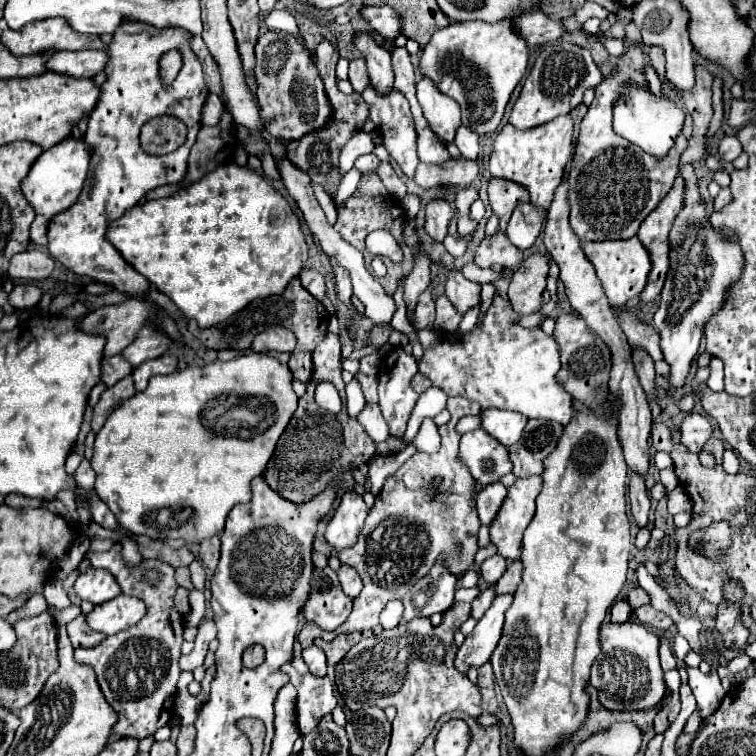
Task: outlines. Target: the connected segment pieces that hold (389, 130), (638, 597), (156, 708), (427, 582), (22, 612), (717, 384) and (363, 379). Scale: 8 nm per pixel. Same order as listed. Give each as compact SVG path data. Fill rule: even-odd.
M368 86L362 96L364 96L366 104L368 104L370 120L378 126L378 130L380 130L380 134L384 138L384 148L388 150L388 154L392 156L392 160L400 166L400 170L408 178L412 178L416 166L420 164L420 160L416 156L416 130L414 130L414 120L412 120L410 104L408 104L406 96L402 92L398 92L398 90L390 92L388 96L378 96L372 86Z
M632 590L632 592L628 594L628 604L630 604L632 608L640 608L640 606L644 606L644 604L650 604L650 596L648 596L644 590Z
M114 544L104 554L90 554L90 562L94 568L110 570L118 586L122 586L122 594L138 596L140 600L144 600L148 612L136 626L108 636L98 646L74 650L74 658L94 668L106 700L120 716L120 720L112 728L112 734L122 738L134 736L142 740L146 736L154 736L156 730L166 726L174 716L176 682L180 678L178 660L182 656L180 646L184 642L184 620L182 614L178 614L174 608L174 594L178 590L178 584L174 580L174 568L166 562L142 560L138 566L134 566L134 570L130 570L126 562L122 562L120 544ZM150 568L162 572L162 580L156 586L142 582L144 570Z
M438 562L428 576L418 580L404 594L402 622L410 622L418 616L432 616L434 612L446 612L454 604L454 584L456 576Z
M36 594L36 596L32 596L24 606L20 606L18 610L14 610L14 612L6 618L6 622L8 622L8 624L14 624L14 622L18 622L18 620L22 620L22 618L38 616L38 614L42 614L44 610L46 610L46 600L44 600L42 594Z
M712 358L710 362L710 376L706 380L710 390L724 390L724 370L722 370L722 360Z
M360 370L356 372L356 378L360 380L362 392L368 402L376 402L376 376L364 376Z

